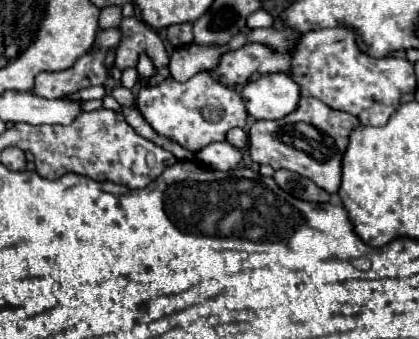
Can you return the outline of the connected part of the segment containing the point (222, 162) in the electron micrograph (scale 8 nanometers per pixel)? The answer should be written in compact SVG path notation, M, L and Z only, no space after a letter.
M220 141L220 143L206 145L204 149L200 149L200 151L196 153L196 157L198 157L206 167L220 169L220 171L230 171L230 169L234 169L234 167L240 163L242 153L240 153L238 149L234 149L230 143Z

